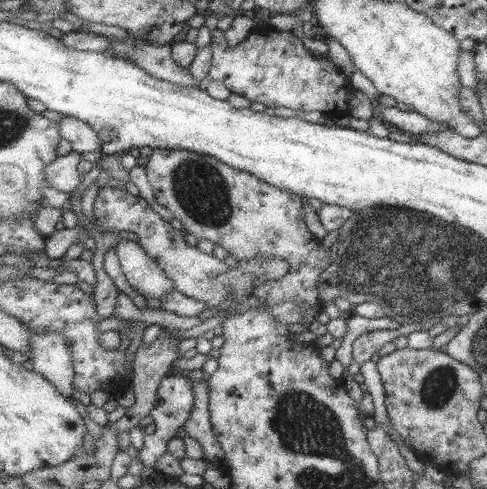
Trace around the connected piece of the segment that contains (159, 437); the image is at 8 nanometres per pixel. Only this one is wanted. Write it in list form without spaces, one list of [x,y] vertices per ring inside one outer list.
[[[172,374],[171,376],[166,376],[166,378],[164,377],[160,381],[160,385],[156,389],[156,403],[153,404],[152,411],[148,413],[153,420],[153,424],[155,424],[154,433],[149,438],[155,444],[142,444],[141,448],[137,450],[138,457],[145,467],[154,467],[154,461],[166,451],[166,442],[175,436],[175,431],[183,426],[183,423],[187,420],[192,405],[192,385],[184,375]]]

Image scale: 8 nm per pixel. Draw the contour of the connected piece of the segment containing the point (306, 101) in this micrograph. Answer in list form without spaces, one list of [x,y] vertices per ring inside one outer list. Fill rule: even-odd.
[[[266,25],[256,27],[241,44],[232,48],[225,44],[225,34],[221,30],[213,29],[210,34],[211,58],[207,77],[221,82],[229,92],[243,95],[250,103],[260,102],[267,111],[284,106],[299,112],[347,112],[345,98],[354,89],[331,64],[324,48],[319,56],[315,56],[305,50],[299,34],[275,32]]]

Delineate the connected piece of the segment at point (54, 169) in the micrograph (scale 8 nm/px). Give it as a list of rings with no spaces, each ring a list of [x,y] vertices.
[[[71,150],[65,155],[57,157],[47,168],[45,175],[49,183],[61,192],[73,192],[81,184],[81,174],[79,174],[79,162],[84,156],[75,150]]]

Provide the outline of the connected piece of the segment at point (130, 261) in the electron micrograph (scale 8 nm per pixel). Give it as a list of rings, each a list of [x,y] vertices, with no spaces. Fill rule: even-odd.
[[[121,238],[115,250],[119,255],[125,280],[137,294],[144,298],[161,300],[163,296],[167,296],[169,290],[174,289],[173,281],[165,276],[155,261],[135,242]]]

